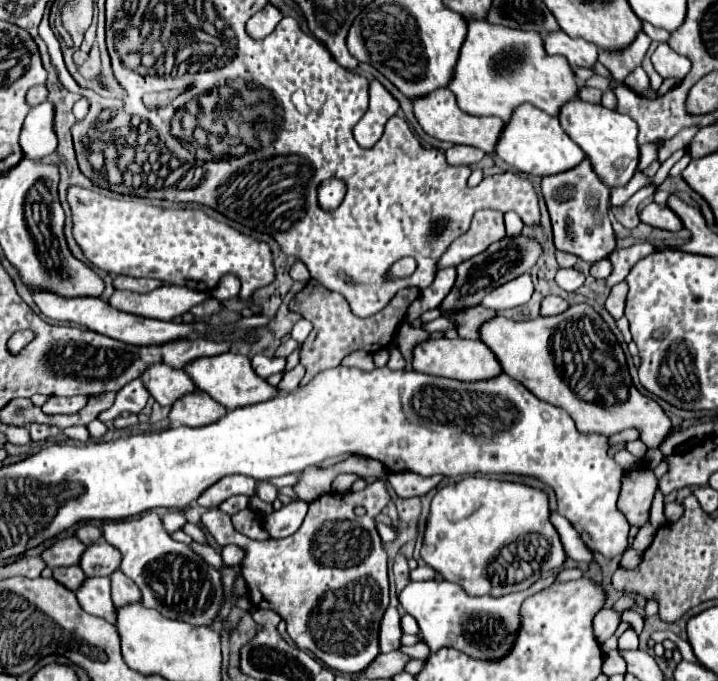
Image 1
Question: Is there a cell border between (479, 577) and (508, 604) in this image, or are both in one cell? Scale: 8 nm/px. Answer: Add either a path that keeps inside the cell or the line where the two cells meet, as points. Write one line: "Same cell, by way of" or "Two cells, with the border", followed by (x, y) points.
Two cells, with the border (503, 595), (526, 591), (535, 581), (541, 578), (541, 575), (545, 576), (558, 572)

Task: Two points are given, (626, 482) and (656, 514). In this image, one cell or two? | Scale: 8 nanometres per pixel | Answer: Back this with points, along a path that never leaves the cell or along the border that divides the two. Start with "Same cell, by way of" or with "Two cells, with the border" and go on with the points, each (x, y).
Two cells, with the border (649, 520), (650, 510), (652, 507), (652, 500), (654, 499), (655, 491), (658, 488)

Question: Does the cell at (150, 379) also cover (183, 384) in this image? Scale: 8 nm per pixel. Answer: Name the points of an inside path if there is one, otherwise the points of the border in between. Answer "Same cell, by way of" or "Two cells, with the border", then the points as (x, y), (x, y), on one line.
Same cell, by way of (165, 387)

